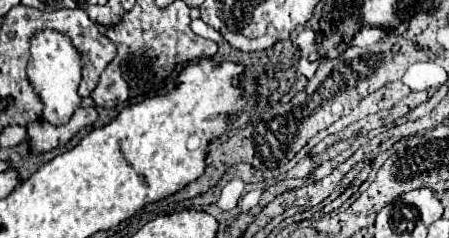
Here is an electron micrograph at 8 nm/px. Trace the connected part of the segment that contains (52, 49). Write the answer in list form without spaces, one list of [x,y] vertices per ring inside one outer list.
[[[43,30],[31,40],[31,58],[29,58],[29,80],[43,100],[43,120],[59,126],[67,124],[71,114],[79,108],[81,98],[77,94],[77,86],[81,82],[81,64],[79,64],[79,54],[71,46],[69,38],[55,32],[55,30]]]

